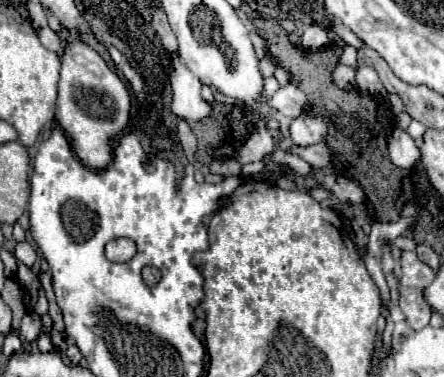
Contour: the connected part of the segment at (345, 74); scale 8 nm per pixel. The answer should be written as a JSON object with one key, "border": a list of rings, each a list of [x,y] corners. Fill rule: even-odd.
{"border":[[[337,64],[337,68],[333,70],[333,80],[339,88],[351,90],[351,88],[355,88],[355,70],[349,68],[349,66]]]}

